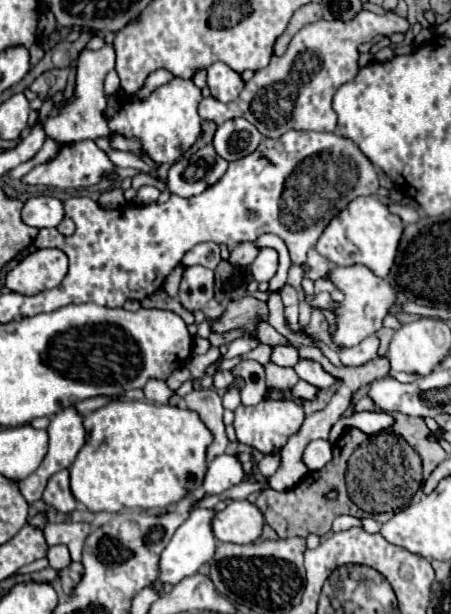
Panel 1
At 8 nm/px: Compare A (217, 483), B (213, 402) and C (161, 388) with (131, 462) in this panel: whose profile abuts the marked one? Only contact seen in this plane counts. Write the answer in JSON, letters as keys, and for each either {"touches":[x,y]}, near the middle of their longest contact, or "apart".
{"A":{"touches":[204,473]},"B":{"touches":[203,425]},"C":{"touches":[155,402]}}

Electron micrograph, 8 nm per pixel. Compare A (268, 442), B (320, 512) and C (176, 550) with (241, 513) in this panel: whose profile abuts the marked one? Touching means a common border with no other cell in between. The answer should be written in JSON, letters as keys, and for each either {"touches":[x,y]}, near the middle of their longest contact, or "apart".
{"A":"apart","B":{"touches":[260,512]},"C":{"touches":[212,529]}}

